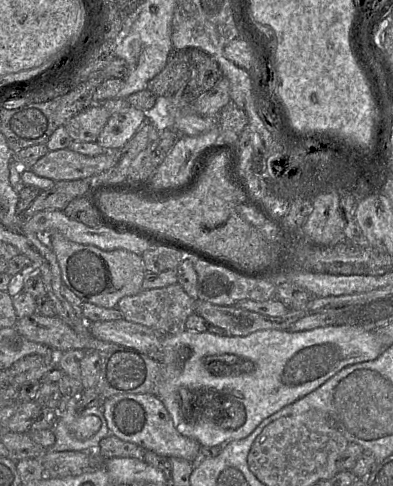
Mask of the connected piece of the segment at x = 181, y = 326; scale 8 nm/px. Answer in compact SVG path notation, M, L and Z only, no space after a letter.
M178 283L163 288L142 290L136 295L123 297L117 304L123 319L149 327L163 335L174 335L186 330L187 318L195 312L195 300Z

